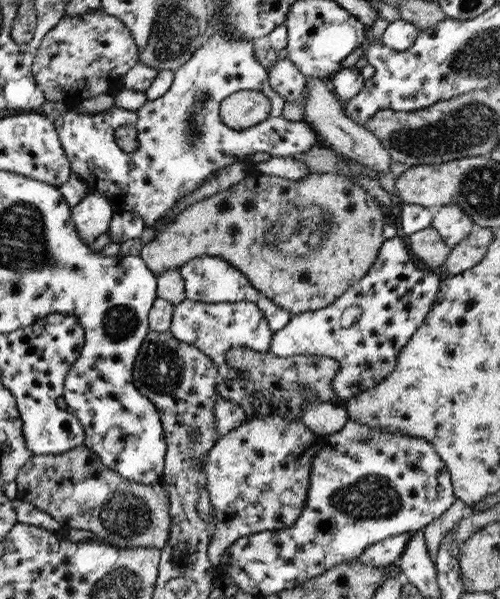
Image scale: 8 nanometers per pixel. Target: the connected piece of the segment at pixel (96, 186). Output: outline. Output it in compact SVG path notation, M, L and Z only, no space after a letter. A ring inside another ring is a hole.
M218 20L211 36L196 47L193 56L184 65L173 72L174 80L168 92L155 100L147 99L142 107L134 111L112 106L106 112L88 115L78 113L75 107L69 108L62 116L51 118L72 171L85 181L88 193L102 192L112 204L115 213L133 211L140 215L147 228L166 220L172 221L173 207L178 200L200 187L214 172L231 163L243 161L254 153L269 153L271 157L292 157L319 145L317 132L310 124L304 120L289 121L282 117L285 99L272 89L267 69L254 55L253 39L233 36L232 30L230 24ZM242 90L264 94L269 99L271 110L269 116L258 122L258 125L238 131L222 123L219 107L221 101L231 93ZM122 125L133 125L138 130L138 150L134 153L122 152L116 144L114 134Z

